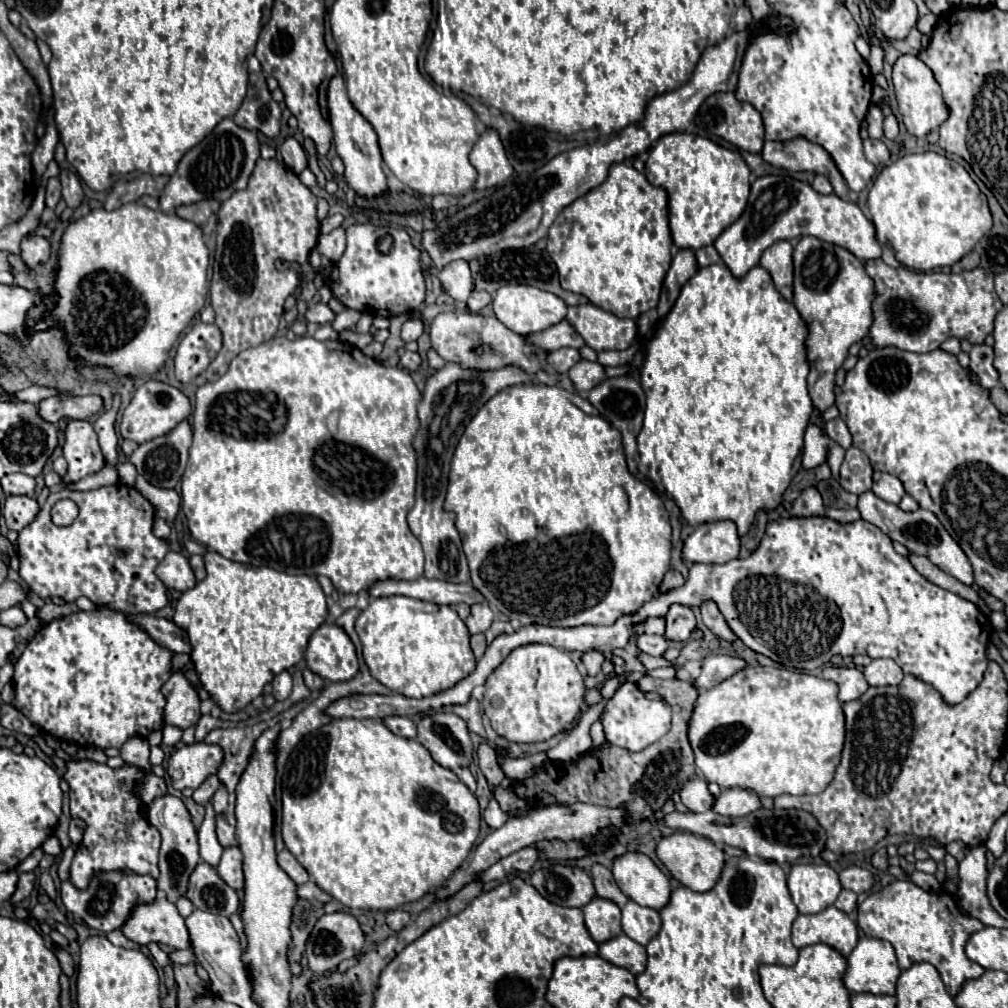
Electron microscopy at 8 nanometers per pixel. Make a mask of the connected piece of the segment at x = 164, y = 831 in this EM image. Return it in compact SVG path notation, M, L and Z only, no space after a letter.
M163 795L149 803L149 823L155 825L163 837L159 851L161 877L157 879L157 889L163 891L171 903L177 903L189 887L189 875L193 873L193 867L197 867L197 863L201 861L197 845L197 829L191 821L191 813L187 811L185 803L175 795Z

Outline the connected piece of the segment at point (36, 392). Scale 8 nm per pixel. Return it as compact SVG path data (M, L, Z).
M29 387L29 389L23 389L19 393L15 393L13 397L5 397L5 399L21 399L25 403L39 403L41 399L45 397L51 397L53 395L53 389L45 389L45 387Z

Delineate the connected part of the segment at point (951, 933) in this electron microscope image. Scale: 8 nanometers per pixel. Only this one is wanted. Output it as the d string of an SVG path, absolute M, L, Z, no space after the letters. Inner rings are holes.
M899 879L883 887L881 891L871 893L859 905L857 925L867 937L889 941L895 947L901 969L909 969L913 963L921 961L927 961L937 967L951 997L961 991L965 981L979 979L985 973L979 963L973 963L965 955L965 943L971 939L973 933L981 931L981 927L985 925L979 919L965 915L957 907L955 899L949 897L949 893L945 891L929 893L907 879Z

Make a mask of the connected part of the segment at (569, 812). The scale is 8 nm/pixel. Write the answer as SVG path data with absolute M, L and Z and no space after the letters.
M573 803L569 807L561 807L561 805L551 805L551 807L541 807L541 809L533 809L523 817L509 817L507 823L501 829L491 831L485 841L475 849L471 863L465 869L457 869L453 873L453 877L447 881L445 887L441 887L437 891L437 897L449 897L453 893L457 893L463 885L467 885L475 875L479 875L481 871L485 871L487 867L491 867L495 861L499 861L499 857L507 857L523 847L529 847L531 843L537 843L541 839L563 839L563 841L589 841L601 827L605 825L615 825L617 829L623 829L625 823L625 811L623 809L605 809L605 807L597 807L597 805L587 805L587 803Z

